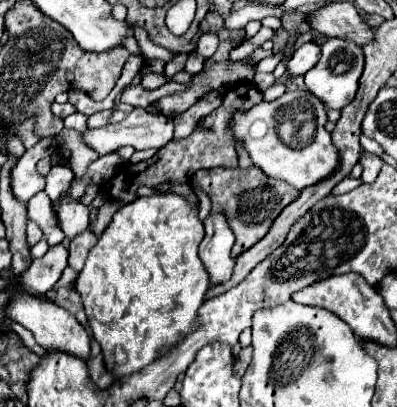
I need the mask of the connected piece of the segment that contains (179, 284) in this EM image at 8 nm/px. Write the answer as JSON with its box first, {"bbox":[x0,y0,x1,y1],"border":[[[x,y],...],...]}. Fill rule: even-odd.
{"bbox":[76,193,210,379],"border":[[[154,193],[150,197],[138,197],[118,209],[98,243],[92,247],[86,265],[78,275],[76,291],[82,295],[92,333],[102,347],[106,367],[116,375],[116,379],[146,367],[156,359],[156,353],[162,347],[178,343],[192,333],[198,309],[210,287],[208,271],[198,257],[202,237],[204,227],[198,219],[198,203],[190,203],[176,193]]]}

